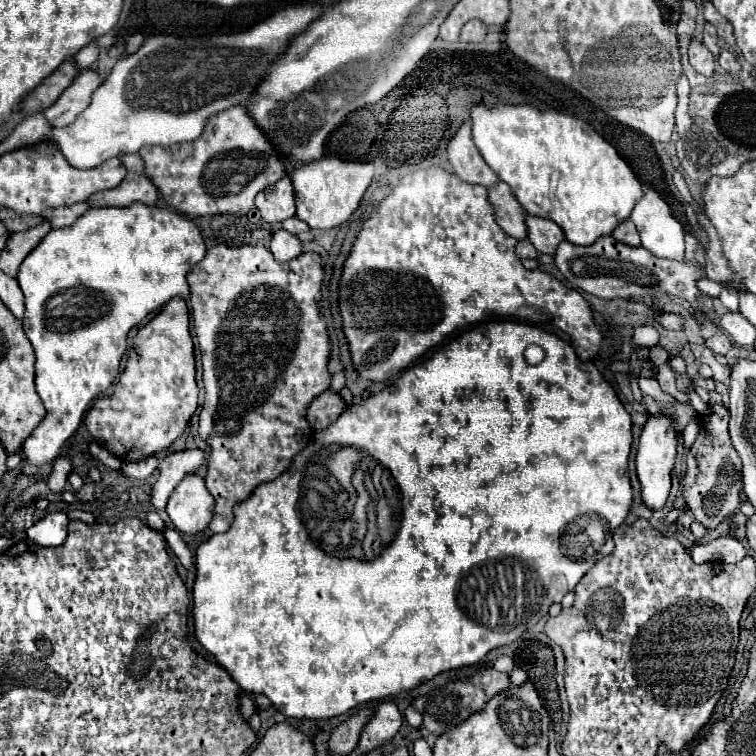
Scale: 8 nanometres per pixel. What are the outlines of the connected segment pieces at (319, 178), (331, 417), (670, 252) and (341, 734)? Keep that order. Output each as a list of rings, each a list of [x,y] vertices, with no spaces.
[[[324,155],[310,163],[302,163],[290,175],[296,193],[296,217],[306,221],[312,229],[332,229],[344,223],[356,211],[364,191],[370,185],[372,175],[372,163],[344,161],[330,155]]]
[[[324,391],[322,395],[314,397],[314,401],[310,403],[306,411],[306,421],[314,431],[324,431],[328,425],[332,425],[340,417],[344,409],[346,407],[340,395],[332,391]]]
[[[648,189],[636,203],[630,219],[638,227],[642,245],[656,257],[686,261],[684,257],[684,229],[672,217],[670,207],[662,197]]]
[[[364,709],[356,715],[352,715],[350,719],[346,719],[342,725],[338,725],[328,741],[330,755],[348,755],[356,747],[360,731],[370,715],[372,715],[372,709]]]

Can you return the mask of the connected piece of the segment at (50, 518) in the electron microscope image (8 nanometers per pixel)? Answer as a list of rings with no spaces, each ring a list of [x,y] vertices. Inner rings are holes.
[[[48,513],[32,527],[28,527],[26,535],[38,545],[58,547],[66,539],[66,527],[68,527],[66,513]]]

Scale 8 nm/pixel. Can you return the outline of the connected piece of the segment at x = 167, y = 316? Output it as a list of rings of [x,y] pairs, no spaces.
[[[182,297],[170,299],[170,303],[136,333],[116,391],[110,397],[98,399],[86,413],[84,423],[88,431],[110,453],[126,461],[136,461],[166,449],[184,433],[186,423],[198,407],[194,343],[188,325],[190,315],[186,301]]]

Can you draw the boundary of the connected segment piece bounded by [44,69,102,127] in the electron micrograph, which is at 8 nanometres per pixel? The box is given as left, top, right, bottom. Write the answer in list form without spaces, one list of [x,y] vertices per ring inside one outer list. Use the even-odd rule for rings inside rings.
[[[82,71],[74,83],[58,97],[58,101],[44,111],[44,117],[52,123],[52,127],[66,127],[74,123],[74,119],[90,105],[90,97],[100,87],[100,83],[102,77],[98,71]]]

